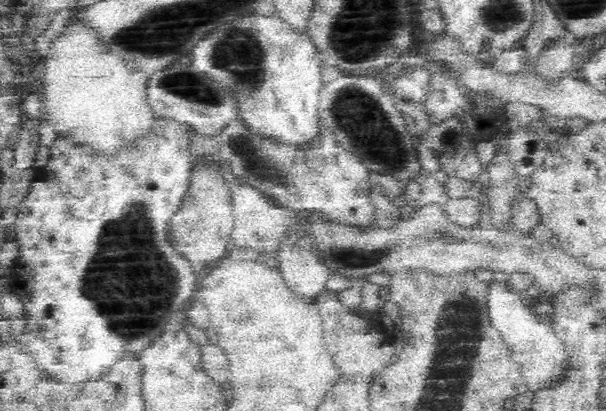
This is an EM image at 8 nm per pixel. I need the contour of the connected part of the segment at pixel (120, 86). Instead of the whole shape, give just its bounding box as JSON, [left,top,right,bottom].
[37,16,155,152]

